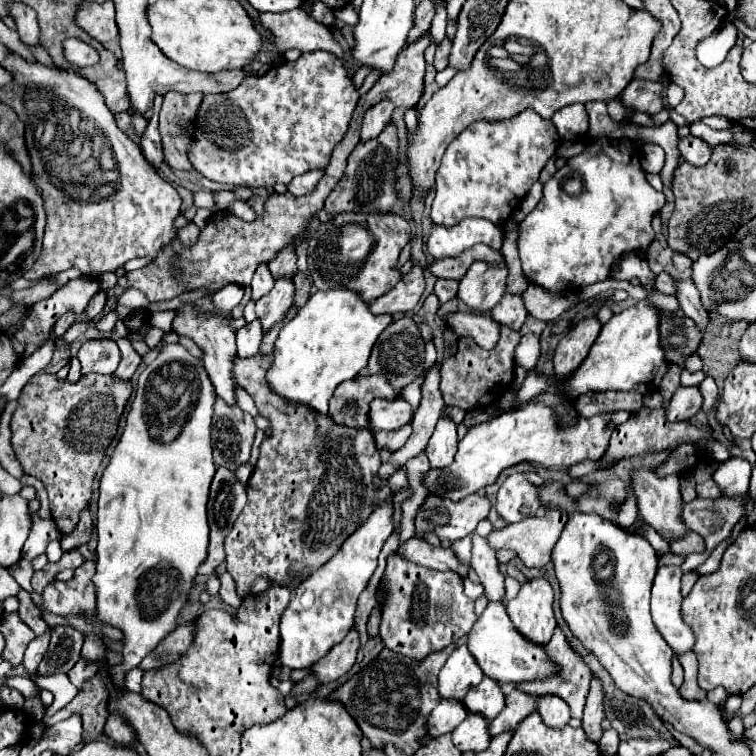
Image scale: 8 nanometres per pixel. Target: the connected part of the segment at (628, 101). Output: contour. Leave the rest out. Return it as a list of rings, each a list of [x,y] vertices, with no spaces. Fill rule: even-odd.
[[[631,81],[619,95],[619,101],[625,109],[641,111],[647,115],[653,115],[663,109],[661,103],[661,83],[659,81]]]

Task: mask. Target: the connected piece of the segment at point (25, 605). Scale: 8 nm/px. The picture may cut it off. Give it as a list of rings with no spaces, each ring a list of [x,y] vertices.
[[[21,589],[21,591],[17,593],[17,599],[19,599],[19,611],[17,611],[17,613],[19,613],[21,621],[27,623],[37,635],[43,635],[43,633],[47,631],[47,623],[43,621],[41,611],[39,611],[37,605],[31,601],[29,593]]]

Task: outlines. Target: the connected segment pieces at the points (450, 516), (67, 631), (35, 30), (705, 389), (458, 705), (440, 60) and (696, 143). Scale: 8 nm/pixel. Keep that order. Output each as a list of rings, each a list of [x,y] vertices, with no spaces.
[[[469,495],[457,503],[443,497],[427,497],[423,509],[415,517],[417,535],[435,533],[439,539],[463,539],[475,531],[481,519],[487,519],[489,509],[489,499],[479,495]]]
[[[55,627],[51,633],[49,649],[43,661],[37,667],[37,675],[53,675],[53,673],[67,673],[81,657],[81,645],[85,635],[73,627]]]
[[[7,3],[9,17],[15,21],[15,31],[25,45],[39,45],[39,27],[35,11],[23,3]]]
[[[705,377],[705,381],[699,385],[699,389],[703,393],[703,411],[713,411],[713,407],[717,405],[717,397],[719,397],[717,383],[711,377]]]
[[[441,701],[433,709],[427,721],[427,735],[439,737],[439,735],[451,733],[465,717],[467,717],[467,709],[463,709],[461,701]]]
[[[443,39],[437,45],[437,53],[435,53],[435,69],[443,71],[447,67],[447,59],[449,59],[449,49],[451,49],[451,41]]]
[[[697,137],[679,139],[677,149],[679,149],[681,159],[695,165],[695,167],[703,167],[711,159],[711,147],[703,145],[703,141],[699,141]]]

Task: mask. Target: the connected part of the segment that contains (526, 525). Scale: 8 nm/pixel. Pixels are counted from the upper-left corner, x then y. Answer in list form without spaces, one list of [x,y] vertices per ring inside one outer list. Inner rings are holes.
[[[545,509],[543,515],[537,515],[537,517],[527,517],[519,523],[513,523],[513,525],[507,525],[505,529],[501,531],[493,531],[487,541],[491,547],[495,549],[511,549],[511,551],[517,551],[517,557],[525,563],[525,567],[543,567],[551,561],[551,551],[567,523],[567,511],[565,509]]]

